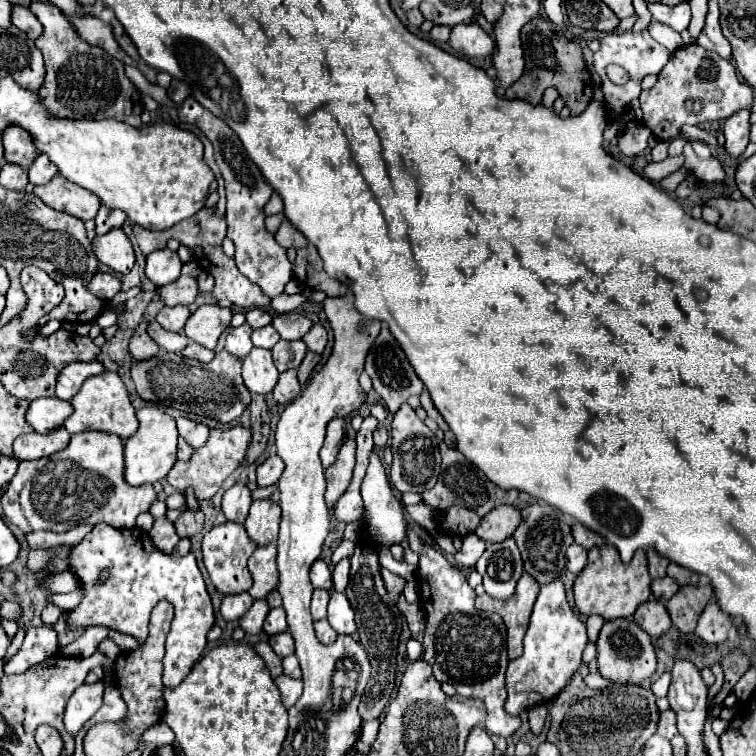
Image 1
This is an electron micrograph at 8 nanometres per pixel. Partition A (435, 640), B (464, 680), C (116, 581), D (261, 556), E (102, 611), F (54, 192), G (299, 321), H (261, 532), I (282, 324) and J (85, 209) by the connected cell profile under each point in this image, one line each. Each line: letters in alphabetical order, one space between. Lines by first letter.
A B
C E
D
F J
G I
H

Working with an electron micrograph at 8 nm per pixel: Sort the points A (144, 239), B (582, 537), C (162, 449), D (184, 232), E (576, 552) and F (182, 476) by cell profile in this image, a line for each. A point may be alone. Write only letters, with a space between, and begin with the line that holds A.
A D
B
C
E
F

